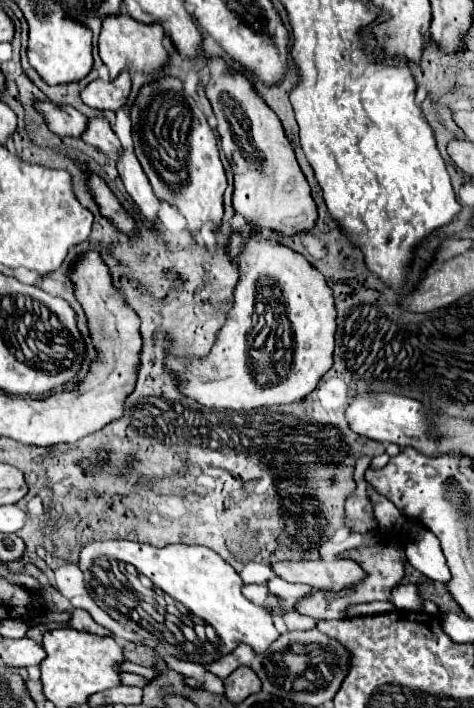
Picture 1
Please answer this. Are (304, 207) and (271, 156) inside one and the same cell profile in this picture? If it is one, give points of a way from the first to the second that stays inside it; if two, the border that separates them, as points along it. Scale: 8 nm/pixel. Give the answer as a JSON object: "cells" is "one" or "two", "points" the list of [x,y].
{"cells":"one","points":[[288,200]]}

